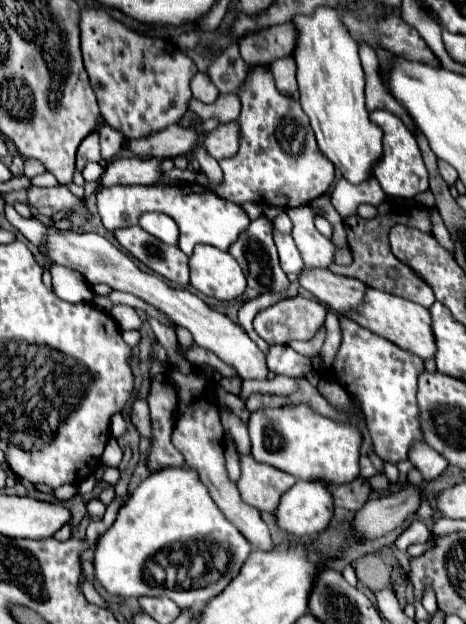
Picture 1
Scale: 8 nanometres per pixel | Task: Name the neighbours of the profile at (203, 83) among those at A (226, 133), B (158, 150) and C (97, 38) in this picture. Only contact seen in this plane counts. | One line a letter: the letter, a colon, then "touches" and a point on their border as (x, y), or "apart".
A: apart
B: apart
C: touches (190, 85)

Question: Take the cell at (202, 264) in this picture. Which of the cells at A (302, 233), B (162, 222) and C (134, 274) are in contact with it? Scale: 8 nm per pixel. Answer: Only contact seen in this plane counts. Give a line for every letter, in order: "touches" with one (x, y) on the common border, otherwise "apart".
A: apart
B: apart
C: touches (193, 290)

